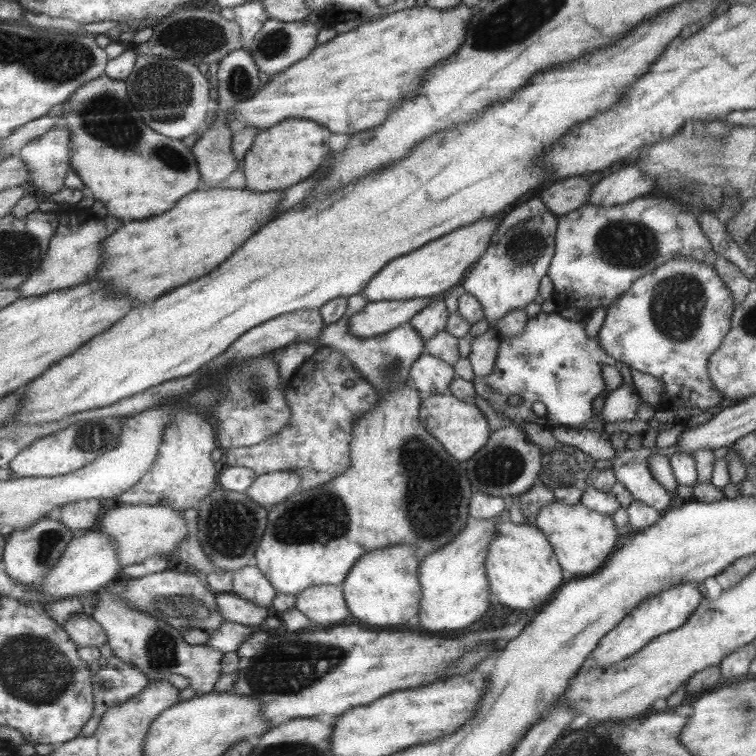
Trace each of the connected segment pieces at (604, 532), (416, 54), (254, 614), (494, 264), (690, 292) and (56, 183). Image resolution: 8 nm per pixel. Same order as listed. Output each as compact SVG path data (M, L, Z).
M555 500L540 510L535 525L552 544L564 572L568 570L572 574L596 573L624 540L612 517L589 510L580 503L570 505Z
M464 4L448 11L435 10L427 5L422 8L416 6L384 15L375 21L364 22L357 30L340 34L331 42L320 44L304 61L288 68L284 74L271 78L256 97L242 101L230 113L231 126L248 126L262 131L278 126L288 118L308 118L326 124L332 133L337 134L354 136L375 129L388 120L396 105L420 92L420 85L424 85L424 80L427 80L427 72L424 70L434 69L464 45L468 21L475 10Z
M219 593L218 602L220 603L220 609L225 615L226 621L238 622L248 626L265 626L266 619L271 617L270 608L264 607L252 602L239 594L232 593Z
M533 198L519 206L513 206L512 211L504 215L504 219L500 221L500 225L492 235L486 253L467 272L464 284L462 284L466 293L473 294L480 301L484 311L483 318L486 318L490 326L495 326L496 321L504 318L508 311L526 308L527 304L538 296L540 281L547 275L550 262L555 254L557 226L558 216L548 209L541 198Z
M678 257L658 266L653 272L640 276L628 291L608 306L604 323L597 334L598 343L616 360L664 383L664 394L657 410L674 412L674 407L712 409L720 404L724 396L712 384L708 359L728 334L734 309L732 291L726 287L712 265L698 262L692 257Z
M57 127L20 152L32 171L30 185L51 195L66 187L66 178L72 168L72 142L72 129Z

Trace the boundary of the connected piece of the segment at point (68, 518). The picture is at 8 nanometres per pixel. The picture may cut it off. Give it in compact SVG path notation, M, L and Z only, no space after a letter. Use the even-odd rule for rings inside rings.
M92 498L71 502L71 505L63 507L58 516L66 526L78 533L85 533L99 526L100 514L102 514L102 502L98 498Z

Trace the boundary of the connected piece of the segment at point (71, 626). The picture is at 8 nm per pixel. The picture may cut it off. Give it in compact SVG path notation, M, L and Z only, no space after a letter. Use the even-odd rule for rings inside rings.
M75 613L68 620L65 629L80 646L101 647L110 642L106 628L90 614Z

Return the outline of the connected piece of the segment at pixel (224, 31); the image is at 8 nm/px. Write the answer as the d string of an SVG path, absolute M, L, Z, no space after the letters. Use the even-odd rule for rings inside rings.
M180 8L172 17L158 22L154 26L155 35L146 43L138 46L139 56L158 55L173 59L187 59L194 64L222 63L225 58L235 50L245 45L243 27L236 21L230 21L223 14L216 14L212 10L192 10Z

